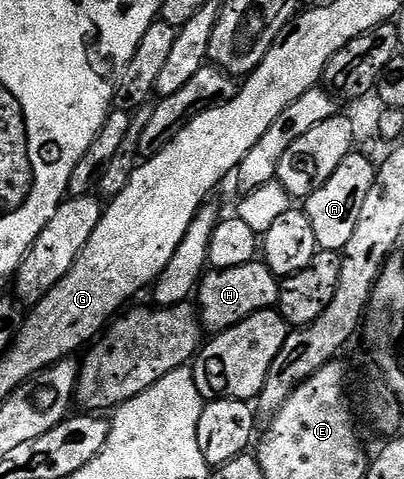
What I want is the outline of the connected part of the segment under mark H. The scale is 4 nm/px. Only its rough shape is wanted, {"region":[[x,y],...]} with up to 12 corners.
{"region":[[262,260],[209,269],[198,287],[205,331],[273,309],[281,279]]}

